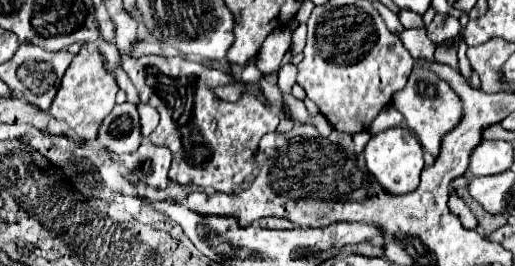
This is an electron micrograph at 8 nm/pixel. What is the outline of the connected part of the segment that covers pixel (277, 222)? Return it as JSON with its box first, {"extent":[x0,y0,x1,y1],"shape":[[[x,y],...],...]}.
{"extent":[259,218,293,228],"shape":[[[261,218],[259,226],[263,226],[263,228],[293,228],[293,224],[285,218]]]}

